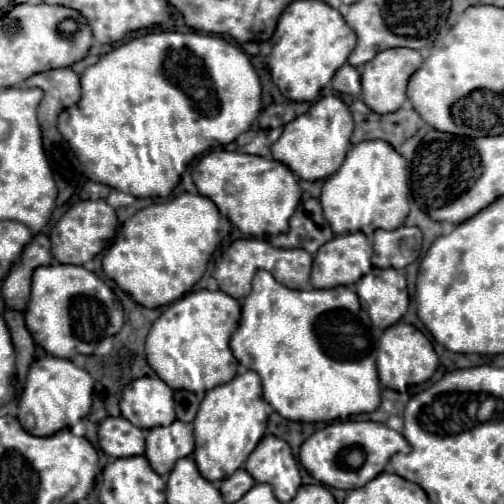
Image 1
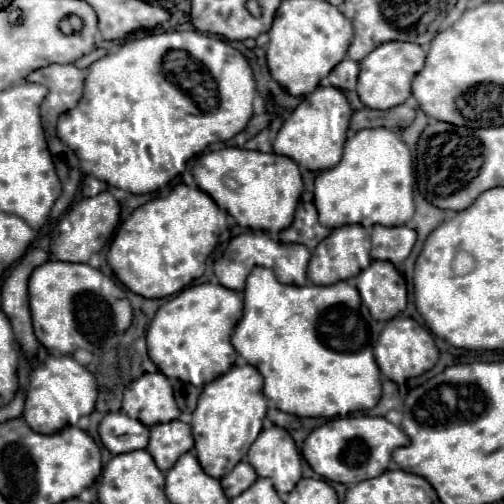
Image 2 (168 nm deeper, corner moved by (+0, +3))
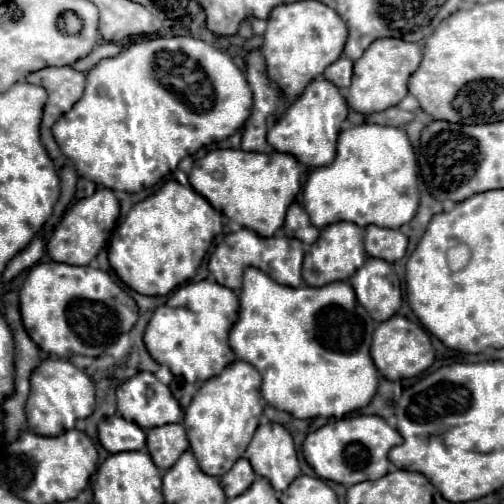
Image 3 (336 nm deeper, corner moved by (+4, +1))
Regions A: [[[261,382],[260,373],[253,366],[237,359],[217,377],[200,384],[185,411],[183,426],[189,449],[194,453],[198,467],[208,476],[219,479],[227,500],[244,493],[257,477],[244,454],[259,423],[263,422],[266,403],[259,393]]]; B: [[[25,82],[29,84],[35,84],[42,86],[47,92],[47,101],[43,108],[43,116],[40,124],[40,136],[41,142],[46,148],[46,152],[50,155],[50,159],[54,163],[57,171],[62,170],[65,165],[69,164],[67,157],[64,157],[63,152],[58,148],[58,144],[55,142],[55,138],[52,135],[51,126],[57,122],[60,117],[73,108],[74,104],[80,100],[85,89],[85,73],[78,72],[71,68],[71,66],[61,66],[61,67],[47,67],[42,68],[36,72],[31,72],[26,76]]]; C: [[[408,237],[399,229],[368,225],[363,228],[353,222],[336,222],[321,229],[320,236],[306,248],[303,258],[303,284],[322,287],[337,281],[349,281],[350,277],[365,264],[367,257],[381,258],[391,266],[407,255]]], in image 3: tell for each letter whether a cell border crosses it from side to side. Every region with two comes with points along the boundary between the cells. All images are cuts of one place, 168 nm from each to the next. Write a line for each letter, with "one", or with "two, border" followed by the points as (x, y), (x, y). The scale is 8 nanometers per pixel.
A: two, border (243, 457), (231, 468), (218, 478)
B: one
C: two, border (364, 228), (363, 246), (367, 256)

